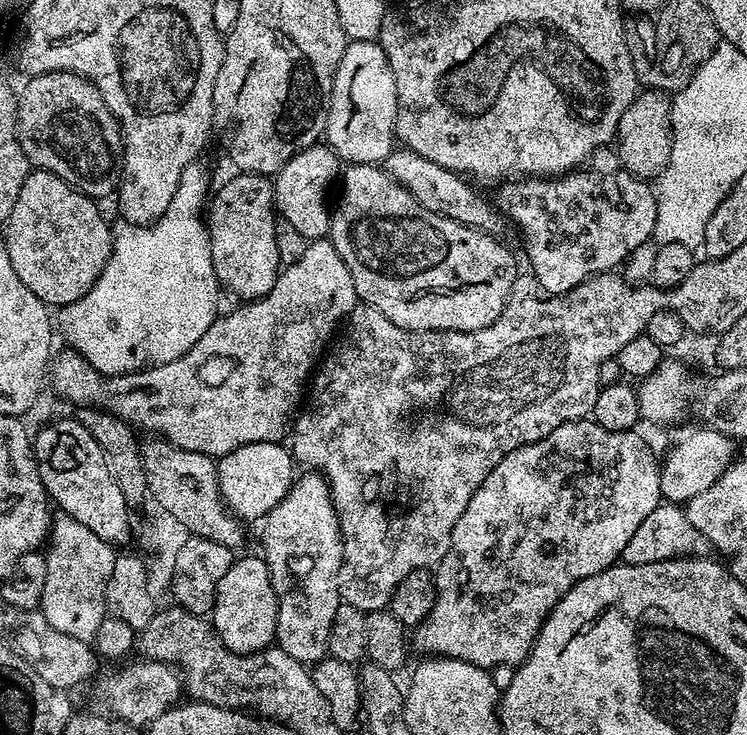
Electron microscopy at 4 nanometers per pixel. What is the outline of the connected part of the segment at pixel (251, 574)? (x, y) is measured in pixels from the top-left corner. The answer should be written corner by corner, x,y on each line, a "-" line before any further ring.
259,555
233,559
230,570
218,582
216,605
210,613
210,623
220,641
232,652
262,652
276,640
278,622
277,585
272,582
268,563

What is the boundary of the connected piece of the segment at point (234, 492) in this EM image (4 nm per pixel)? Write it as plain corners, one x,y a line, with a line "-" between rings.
254,442
234,449
230,454
219,457
216,469
224,503
241,521
263,521
268,512
274,510
274,506
278,506
278,502
282,502
282,498
286,498
292,489
292,481
298,475
298,468
295,467
297,465
291,451
280,442

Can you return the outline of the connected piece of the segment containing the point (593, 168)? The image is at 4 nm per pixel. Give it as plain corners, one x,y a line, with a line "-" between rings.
611,147
599,148
586,166
562,176
520,178
513,184
502,212
520,227
528,264
547,295
560,296
583,280
619,269
631,252
652,239
656,221
653,185
628,172

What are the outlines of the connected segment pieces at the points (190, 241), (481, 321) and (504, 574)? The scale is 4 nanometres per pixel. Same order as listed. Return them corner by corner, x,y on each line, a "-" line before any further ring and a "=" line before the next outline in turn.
200,162
188,164
166,214
149,225
115,225
112,253
94,286
78,302
65,304
55,313
59,335
61,332
85,363
103,376
175,362
216,320
222,285
216,277
202,215
207,192
207,170
=
348,164
343,169
342,179
338,184
338,192
339,188
340,201
337,204
335,201
332,208
330,239
332,245
338,250
342,262
346,262
346,270
350,270
350,278
354,278
357,297
363,303
382,310
382,314
386,314
386,318
390,318
390,322
394,322
394,326
411,332
473,332
490,326
490,322
494,322
498,318
498,314
506,306
509,296
513,295
517,285
515,286
516,260
506,245
499,244
496,241
495,235
480,232
462,222
426,210
426,206
422,206
418,202
418,198
414,198
414,194
410,194
407,188
403,188
380,164
=
591,418
568,420
554,430
550,430
550,434
534,441
533,444
524,444
518,450
506,454
506,458
502,458
502,462
498,462
498,466
494,466
494,470
490,470
490,474
486,474
482,486
478,486
474,498
470,498
470,506
466,506
466,510
462,510
462,518
458,518
452,531
450,550
442,557
440,563
435,565
436,604
432,608
432,613
414,629
415,651
416,648
420,652
428,651
424,653
427,653
429,657
449,656
451,660
461,660
478,668
489,670
498,666
523,664
532,653
532,647
538,638
540,628
546,622
546,618
552,614
554,606
559,600
578,582
617,563
638,526
662,503
660,495
661,461
658,458
656,460
651,446
637,432
631,430
611,433
610,430
604,430

